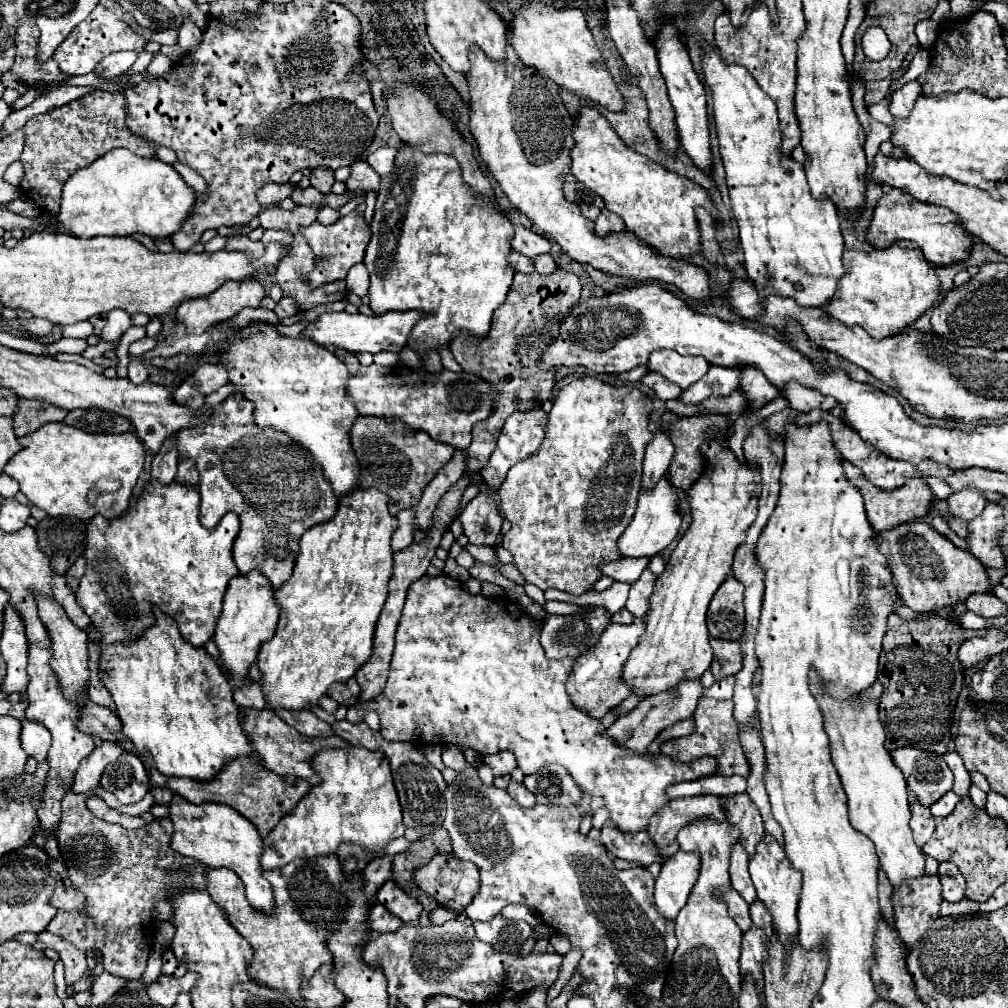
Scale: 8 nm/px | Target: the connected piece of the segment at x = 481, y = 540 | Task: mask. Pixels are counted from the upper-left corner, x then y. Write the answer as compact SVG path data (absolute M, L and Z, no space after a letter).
M480 491L460 513L464 535L474 545L494 545L502 527L502 517L492 495Z

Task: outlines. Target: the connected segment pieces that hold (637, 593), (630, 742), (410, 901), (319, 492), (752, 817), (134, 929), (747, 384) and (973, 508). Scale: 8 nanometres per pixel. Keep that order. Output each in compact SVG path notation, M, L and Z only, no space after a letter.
M646 569L640 579L632 585L630 589L630 595L628 595L628 603L626 603L626 609L634 615L634 617L642 617L646 615L648 611L648 601L650 601L650 595L654 591L654 581L656 581L656 575Z
M684 679L678 687L670 689L670 691L662 691L658 695L646 697L638 703L636 709L632 709L628 715L618 717L610 727L608 733L622 745L630 747L634 753L646 753L648 745L654 741L654 737L668 725L674 725L678 721L686 721L694 717L694 709L696 703L700 699L700 695L704 693L704 685L700 683L700 679Z
M386 881L380 891L376 893L376 901L382 903L392 915L400 917L404 925L420 925L420 913L422 913L422 905L418 903L418 899L406 895L402 889L396 887L396 883Z
M232 393L220 405L216 405L216 413L206 425L188 427L172 435L178 447L178 459L194 459L196 469L200 473L200 523L206 529L218 525L218 521L228 513L236 513L240 517L240 533L234 541L234 561L240 575L248 575L250 571L260 571L276 591L284 581L290 579L296 557L298 557L298 541L304 531L318 523L326 523L336 515L338 497L332 493L332 487L324 481L320 465L312 459L312 455L300 445L292 443L288 435L274 429L260 429L252 417L252 405L242 393Z
M746 793L734 797L722 797L722 805L726 807L728 821L742 831L740 843L746 849L748 857L754 857L756 845L764 837L762 817L758 815L758 809L754 807L754 803L750 803L750 797Z
M101 785L78 795L72 795L70 791L62 799L62 821L56 831L58 847L66 859L72 883L86 893L88 905L84 911L58 911L46 929L82 951L100 951L106 971L132 981L142 977L150 949L154 945L154 905L166 899L170 893L182 889L206 889L206 865L186 859L170 847L174 825L168 817L154 819L142 829L128 831L120 825L110 825L88 811L86 799L93 795L102 798L107 805L121 813L132 816L148 812L154 804L154 797L147 793L138 803L122 805L113 793Z
M754 367L742 369L740 389L748 395L752 411L760 409L764 403L768 403L780 395L776 387L770 387L770 383L766 383L766 377L762 375L762 371L754 371Z
M966 487L958 493L952 493L948 497L948 511L956 517L964 517L966 521L978 517L982 513L982 509L986 507L986 497L982 495L980 489L974 487Z

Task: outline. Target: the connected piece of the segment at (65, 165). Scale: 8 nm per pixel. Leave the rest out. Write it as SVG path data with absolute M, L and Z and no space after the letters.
M92 91L72 103L58 107L48 115L36 115L26 125L26 145L20 161L24 163L24 179L20 189L24 197L38 203L38 207L52 217L58 215L62 185L74 171L88 167L98 157L114 147L130 147L140 157L154 157L154 149L126 127L126 101L120 91Z

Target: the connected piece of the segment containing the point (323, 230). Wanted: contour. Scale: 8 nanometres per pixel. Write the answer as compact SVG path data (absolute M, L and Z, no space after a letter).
M348 213L346 217L340 217L336 223L332 225L322 225L322 223L312 223L310 227L304 227L300 231L308 245L312 247L314 251L314 263L316 263L316 269L308 275L308 281L312 287L318 287L318 285L324 285L324 283L330 283L330 281L336 281L336 279L344 279L348 269L356 263L360 263L364 259L364 251L366 251L366 245L370 241L370 227L364 223L364 215L362 213Z

